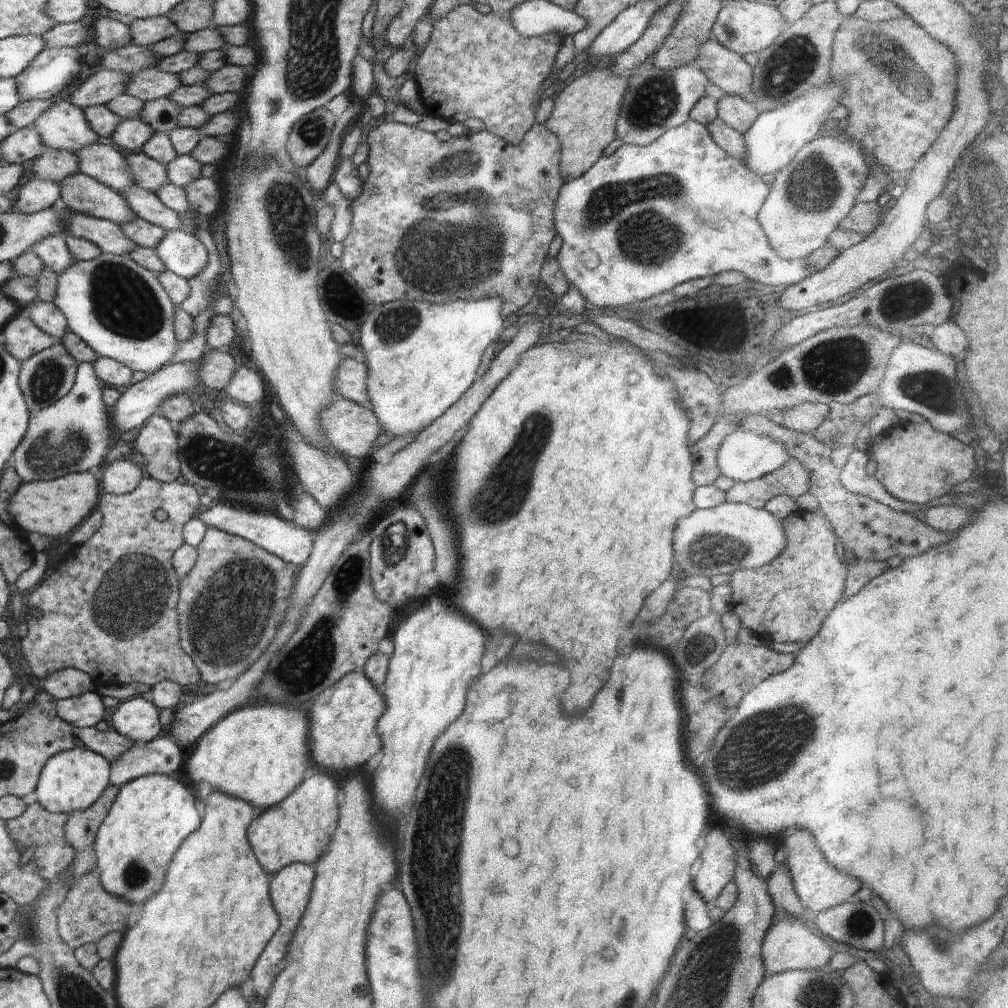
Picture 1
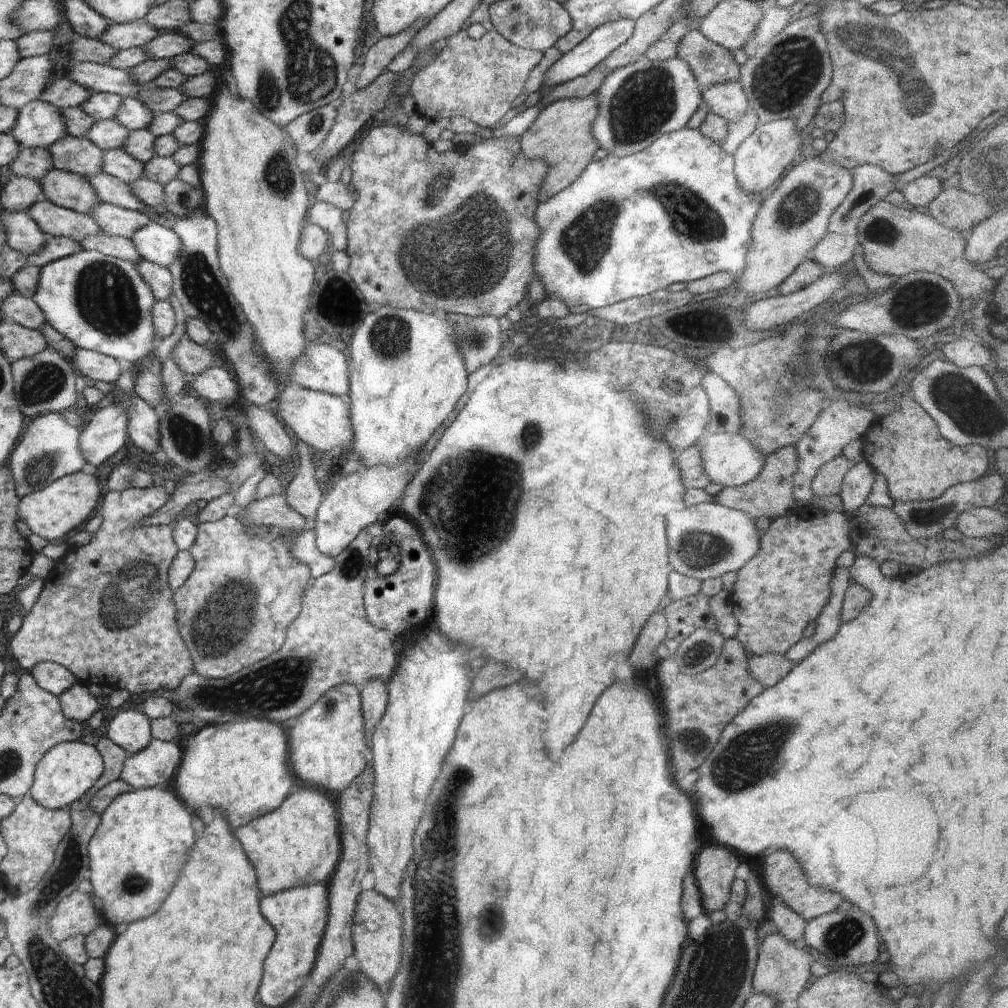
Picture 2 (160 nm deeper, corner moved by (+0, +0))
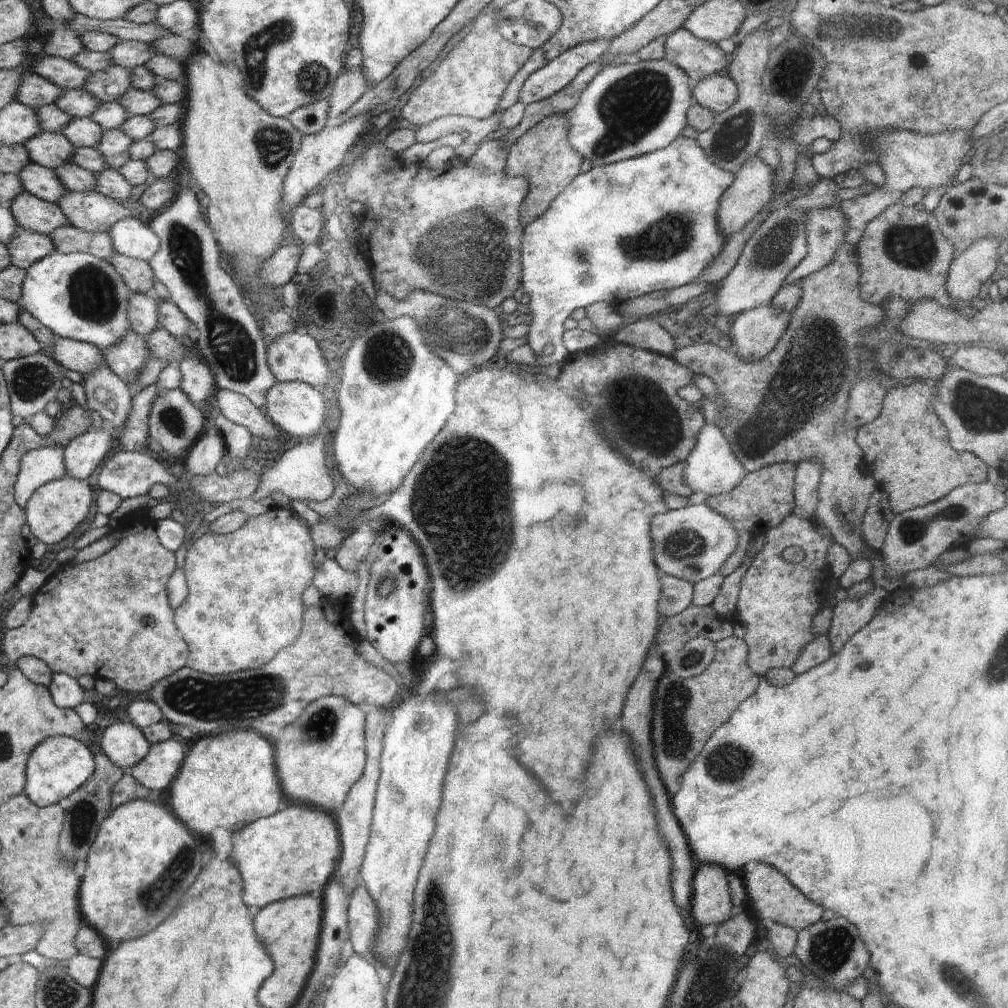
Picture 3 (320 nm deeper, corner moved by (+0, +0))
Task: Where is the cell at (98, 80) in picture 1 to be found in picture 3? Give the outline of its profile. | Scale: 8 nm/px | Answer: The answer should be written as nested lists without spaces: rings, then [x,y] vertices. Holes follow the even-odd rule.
[[[22,71],[19,82],[19,90],[15,94],[15,100],[37,109],[55,102],[62,92],[60,87],[43,79],[32,71]]]

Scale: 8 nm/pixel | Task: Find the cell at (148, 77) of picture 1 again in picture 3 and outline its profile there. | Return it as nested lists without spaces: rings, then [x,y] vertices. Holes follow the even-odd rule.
[[[44,55],[30,56],[29,60],[33,73],[40,75],[43,79],[49,80],[52,84],[65,89],[83,88],[83,84],[90,74],[86,69],[80,68],[71,60]]]

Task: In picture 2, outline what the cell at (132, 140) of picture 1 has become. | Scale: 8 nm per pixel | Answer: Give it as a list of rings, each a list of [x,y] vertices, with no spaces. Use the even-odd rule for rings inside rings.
[[[114,119],[94,121],[84,137],[92,141],[100,150],[124,148],[126,137],[130,131]]]

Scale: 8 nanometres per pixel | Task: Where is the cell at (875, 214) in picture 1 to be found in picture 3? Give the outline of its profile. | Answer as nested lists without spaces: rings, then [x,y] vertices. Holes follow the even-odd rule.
[[[895,203],[868,223],[858,250],[861,270],[859,293],[868,304],[883,309],[884,300],[898,296],[910,303],[930,299],[944,308],[955,306],[945,284],[956,252],[941,233],[934,213]]]

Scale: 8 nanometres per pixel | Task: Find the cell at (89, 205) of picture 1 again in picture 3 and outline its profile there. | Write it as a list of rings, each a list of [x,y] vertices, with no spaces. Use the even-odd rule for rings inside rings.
[[[28,161],[28,164],[23,166],[16,176],[20,179],[24,191],[45,201],[57,204],[57,198],[66,191],[52,169],[34,164],[32,161]]]

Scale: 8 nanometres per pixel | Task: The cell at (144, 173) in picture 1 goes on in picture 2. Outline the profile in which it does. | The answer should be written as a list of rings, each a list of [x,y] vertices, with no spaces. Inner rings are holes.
[[[110,149],[103,151],[101,170],[125,183],[143,176],[143,163],[134,160],[125,150]]]

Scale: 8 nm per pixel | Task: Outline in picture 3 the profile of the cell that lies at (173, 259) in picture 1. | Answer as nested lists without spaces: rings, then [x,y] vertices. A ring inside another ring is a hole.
[[[130,216],[115,222],[107,233],[116,253],[135,259],[149,261],[160,246],[156,233]]]

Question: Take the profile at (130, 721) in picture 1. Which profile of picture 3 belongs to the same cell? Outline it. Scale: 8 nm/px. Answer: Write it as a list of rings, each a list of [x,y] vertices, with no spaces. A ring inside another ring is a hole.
[[[117,720],[104,730],[101,744],[104,754],[125,771],[140,763],[151,748],[140,729],[132,722],[122,720]]]

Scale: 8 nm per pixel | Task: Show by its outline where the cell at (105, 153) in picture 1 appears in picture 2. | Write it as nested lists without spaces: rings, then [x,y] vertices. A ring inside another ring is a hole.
[[[64,135],[48,148],[54,169],[88,177],[101,170],[103,150],[86,137]]]

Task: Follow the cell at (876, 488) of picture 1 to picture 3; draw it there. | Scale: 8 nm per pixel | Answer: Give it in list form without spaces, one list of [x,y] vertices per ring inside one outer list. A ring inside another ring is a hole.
[[[987,481],[956,487],[951,490],[945,497],[928,503],[923,507],[914,507],[896,515],[896,519],[890,522],[883,547],[880,553],[883,556],[887,566],[887,577],[902,577],[908,574],[906,570],[925,569],[934,565],[939,556],[947,551],[953,545],[963,543],[964,545],[971,539],[980,538],[981,526],[983,520],[994,511],[1000,510],[1005,505],[1005,496],[998,488],[994,488]]]

